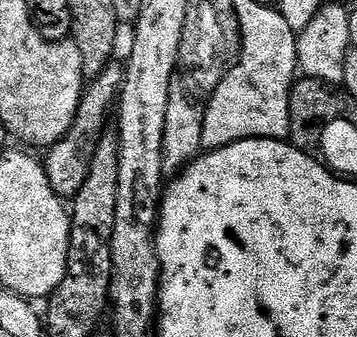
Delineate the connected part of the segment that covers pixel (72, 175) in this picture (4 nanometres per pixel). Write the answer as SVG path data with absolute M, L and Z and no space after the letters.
M113 63L105 67L102 72L87 82L80 106L76 112L74 123L70 131L58 143L54 143L47 150L48 157L43 158L44 169L53 178L52 192L61 199L73 199L86 183L90 175L94 153L98 150L99 140L110 129L108 120L113 120L114 110L120 100L120 89L124 85L125 66Z

